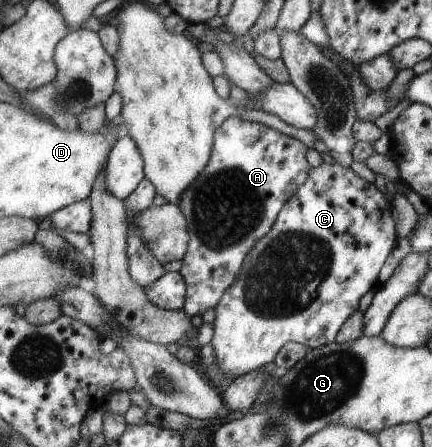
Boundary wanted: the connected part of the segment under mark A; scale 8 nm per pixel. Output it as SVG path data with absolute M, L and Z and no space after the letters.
M230 116L224 120L224 123L218 127L216 135L213 137L213 146L211 151L211 161L204 169L204 173L200 175L191 185L190 188L184 191L184 197L181 197L181 201L178 205L181 207L182 213L186 216L187 228L189 233L189 242L186 255L181 259L182 266L179 271L184 277L187 284L186 300L183 305L183 309L191 318L196 315L202 316L207 309L216 307L216 304L220 301L224 291L228 289L229 285L233 285L236 275L242 267L242 263L245 263L245 257L248 252L256 245L256 242L262 237L266 236L270 228L274 225L274 222L278 219L279 213L284 209L288 200L295 195L296 191L300 189L301 185L307 181L307 177L311 171L311 165L309 164L307 153L309 148L300 142L300 140L287 136L276 129L270 128L265 124L247 121L240 116Z

